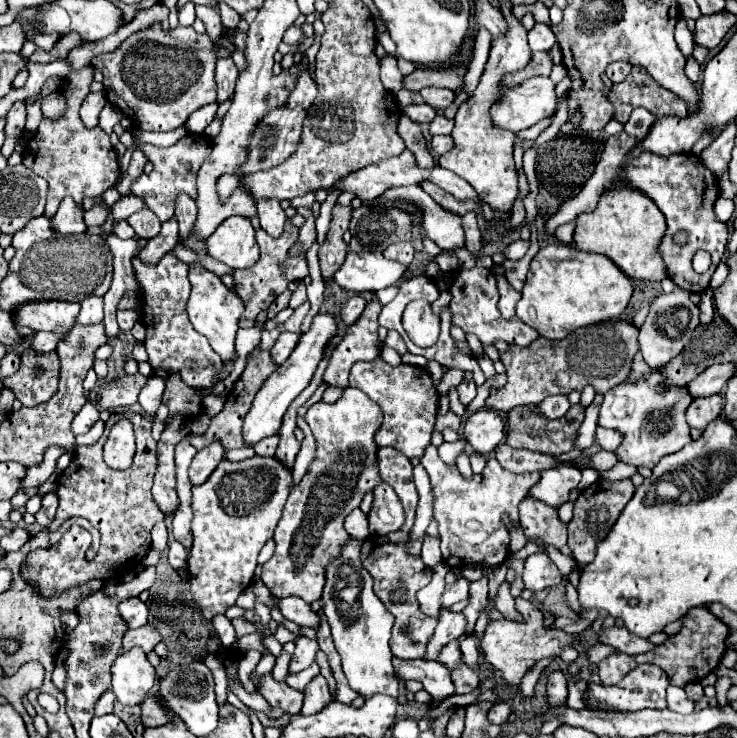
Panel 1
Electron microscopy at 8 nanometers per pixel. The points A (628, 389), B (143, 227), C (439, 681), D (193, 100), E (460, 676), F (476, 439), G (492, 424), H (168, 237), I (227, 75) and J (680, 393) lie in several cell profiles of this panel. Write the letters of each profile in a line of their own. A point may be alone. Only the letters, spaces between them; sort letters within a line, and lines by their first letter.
A J
B
C
D
E
F G
H
I

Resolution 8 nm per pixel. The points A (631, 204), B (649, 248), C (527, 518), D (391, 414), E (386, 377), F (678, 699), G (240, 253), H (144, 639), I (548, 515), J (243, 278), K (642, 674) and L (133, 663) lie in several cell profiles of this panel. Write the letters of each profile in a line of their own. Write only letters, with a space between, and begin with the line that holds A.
A B
C I
D E
F
G
H
J
K
L

